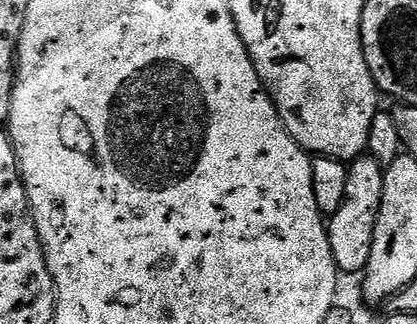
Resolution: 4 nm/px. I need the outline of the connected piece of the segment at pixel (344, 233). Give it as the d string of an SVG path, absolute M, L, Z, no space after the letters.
M359 157L349 164L348 189L344 189L344 205L335 215L329 216L328 230L330 232L330 248L332 257L336 261L339 272L357 276L365 272L368 265L368 257L372 257L372 241L376 233L376 221L380 213L382 204L382 194L384 193L384 168L375 159L369 157Z

